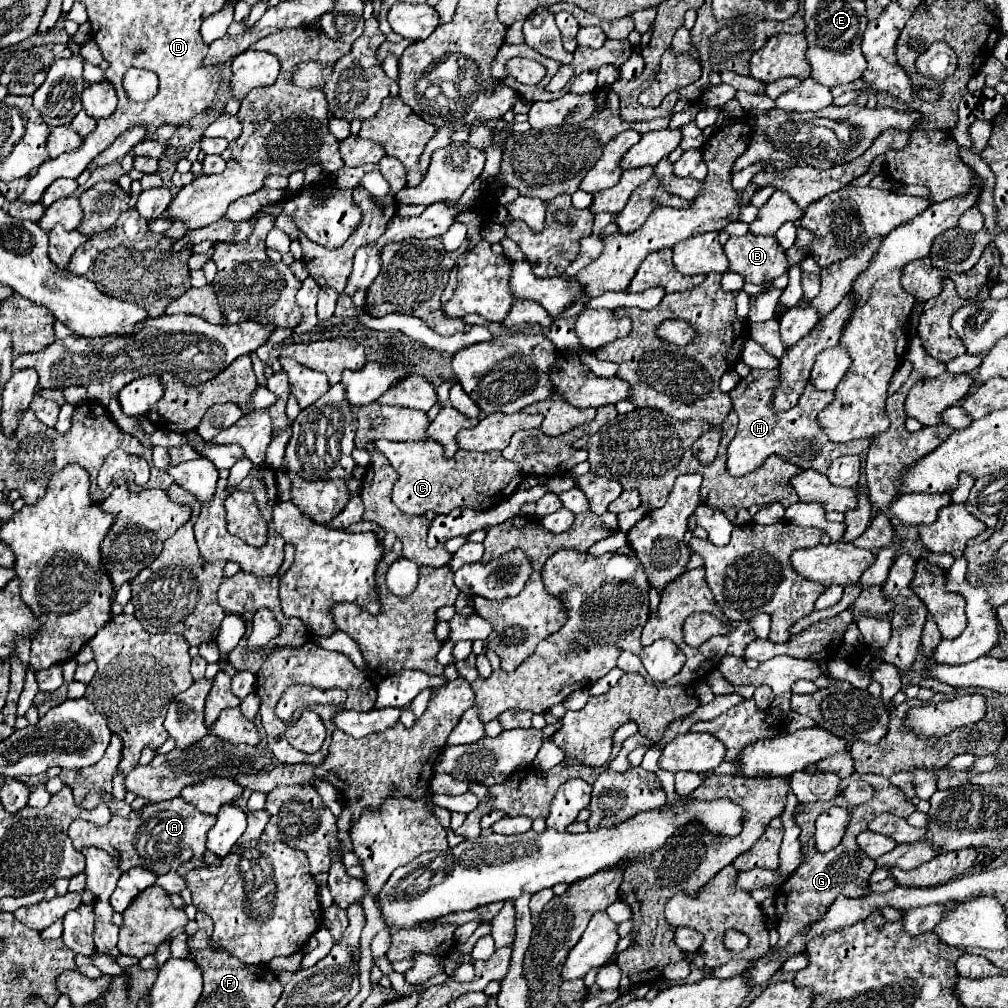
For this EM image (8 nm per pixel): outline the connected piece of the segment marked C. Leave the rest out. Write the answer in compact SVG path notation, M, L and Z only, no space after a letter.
M381 439L373 445L401 473L399 485L393 489L393 503L409 515L423 515L429 509L447 515L457 507L487 511L507 501L519 489L525 477L519 465L507 461L501 451L457 451L453 457L445 457L443 447L431 439L413 443L395 443Z

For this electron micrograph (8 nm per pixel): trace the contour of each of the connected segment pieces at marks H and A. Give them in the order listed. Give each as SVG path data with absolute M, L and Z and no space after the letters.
M751 369L747 377L743 377L735 389L729 391L729 397L733 401L733 409L739 415L737 435L729 443L729 457L727 457L727 471L733 477L747 475L755 471L771 453L781 455L785 461L791 461L799 465L801 469L815 469L819 473L827 473L829 465L843 455L861 455L871 445L871 439L859 439L849 443L833 443L827 439L825 431L817 423L817 413L827 407L833 401L833 391L815 391L811 383L807 383L799 403L785 411L775 413L769 407L769 397L773 395L773 389L777 385L779 369Z
M175 797L169 801L161 801L161 803L149 803L143 809L129 813L127 817L111 817L111 821L103 827L77 819L69 825L69 837L73 839L73 847L81 853L87 847L103 849L117 861L121 871L143 867L155 875L165 875L167 871L171 871L171 863L187 847L193 851L193 857L181 863L177 869L179 875L185 875L191 869L203 865L207 831L213 827L213 823L215 823L213 815L205 815L197 811L193 805L189 805L183 797Z

